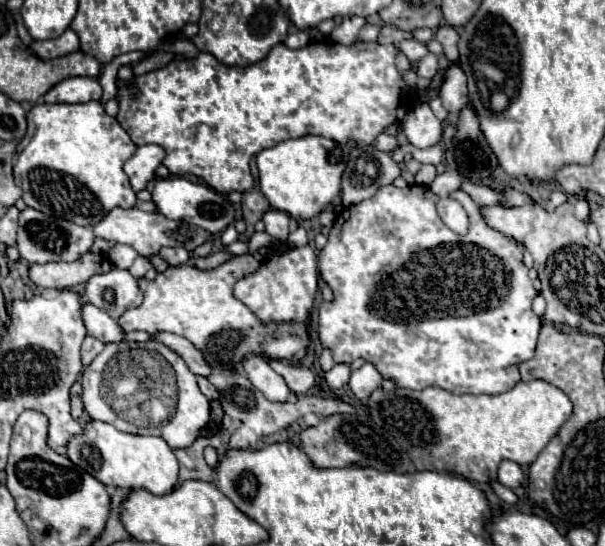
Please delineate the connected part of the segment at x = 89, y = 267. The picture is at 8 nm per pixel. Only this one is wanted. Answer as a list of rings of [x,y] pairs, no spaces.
[[[82,254],[76,262],[46,262],[46,264],[30,264],[28,276],[38,288],[70,288],[74,284],[86,282],[90,276],[108,272],[112,262],[102,254]]]

